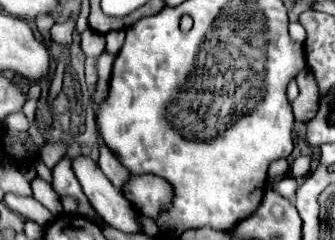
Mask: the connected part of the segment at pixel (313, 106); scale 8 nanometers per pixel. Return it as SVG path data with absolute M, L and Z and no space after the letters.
M302 69L296 77L296 81L300 87L300 95L292 101L294 117L296 117L296 121L307 123L319 109L318 87L316 87L316 81L308 69Z

